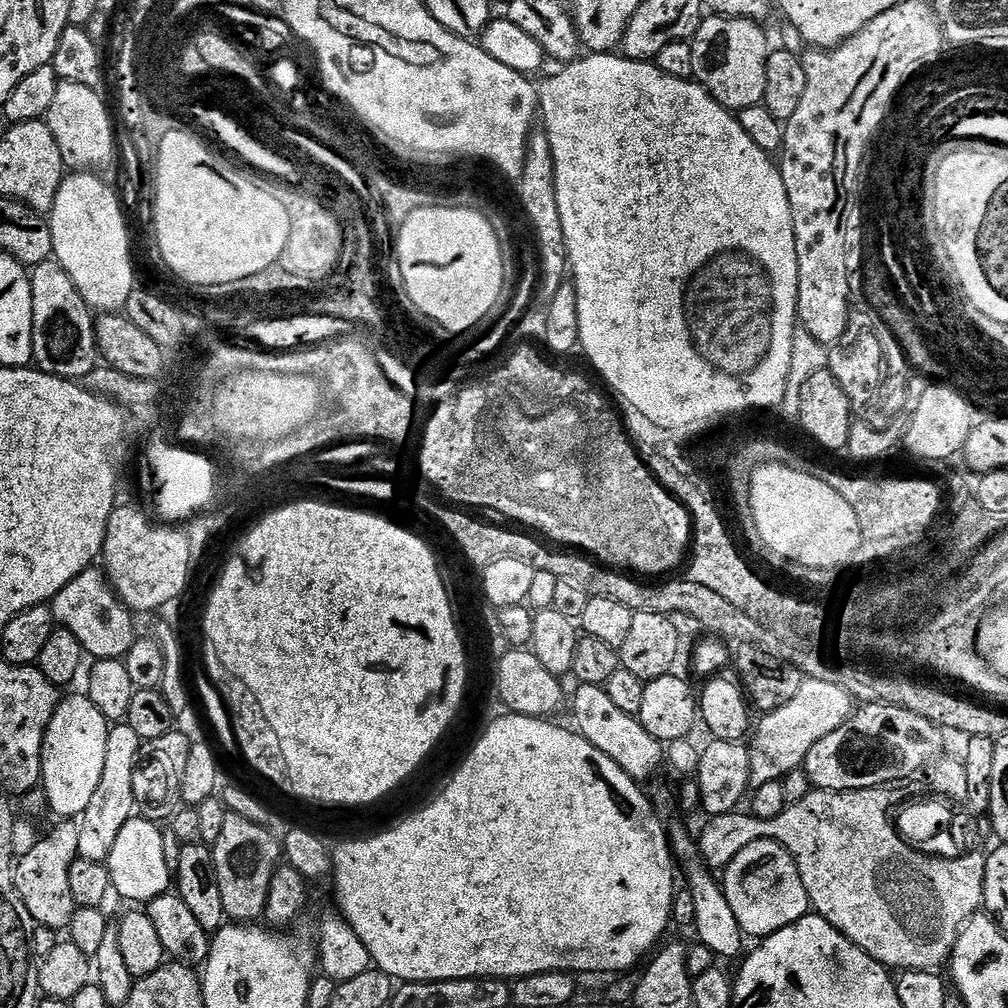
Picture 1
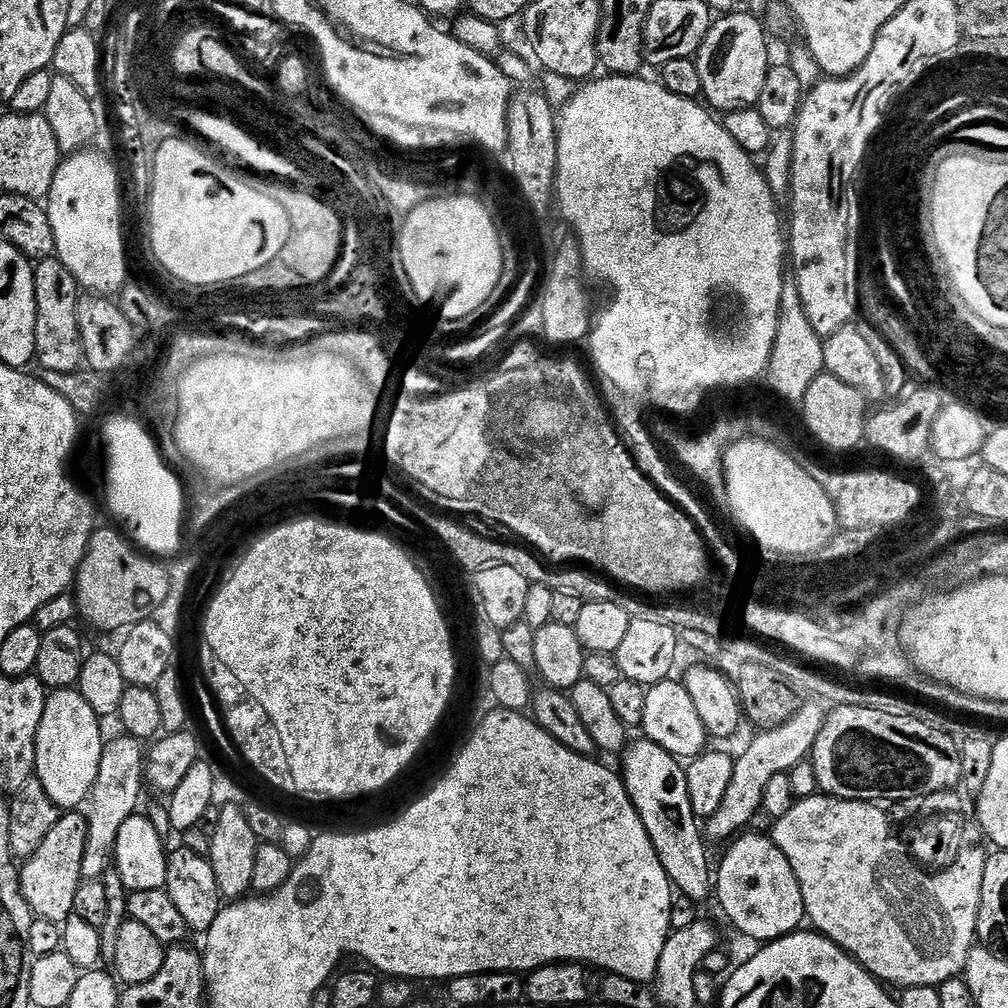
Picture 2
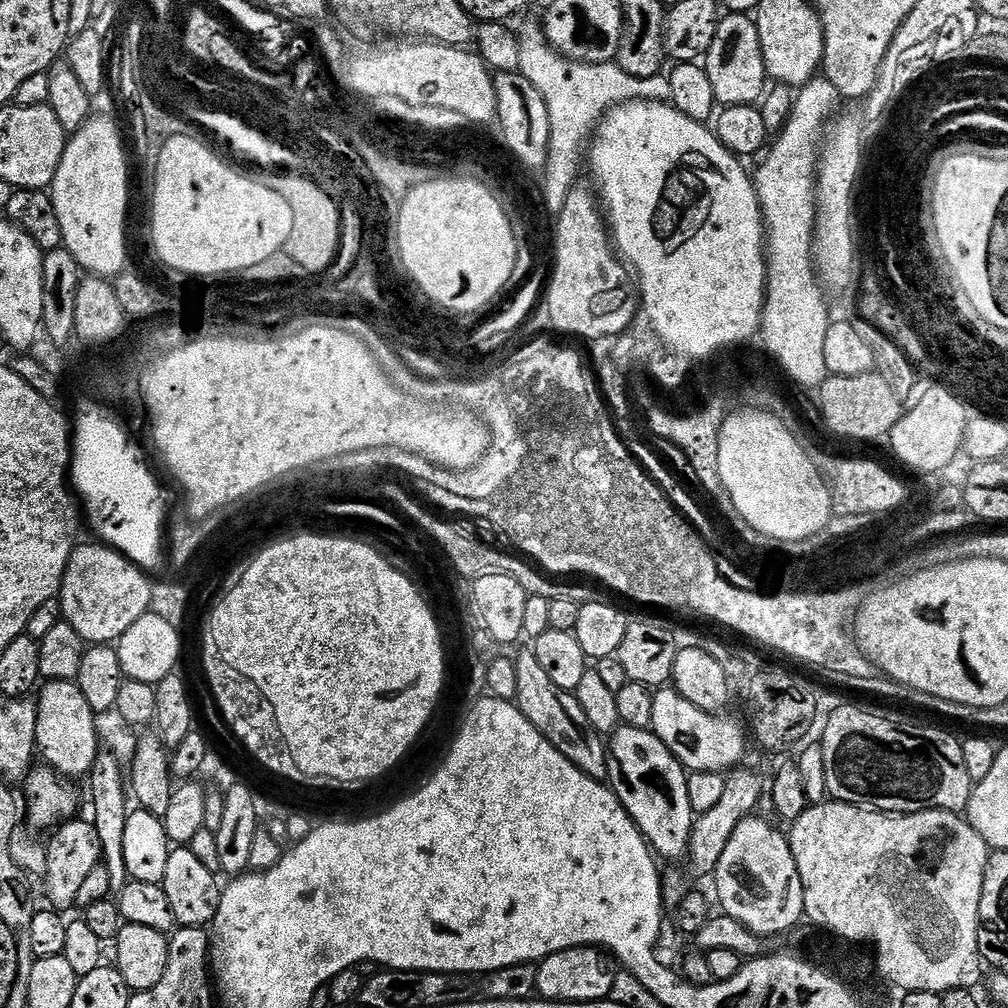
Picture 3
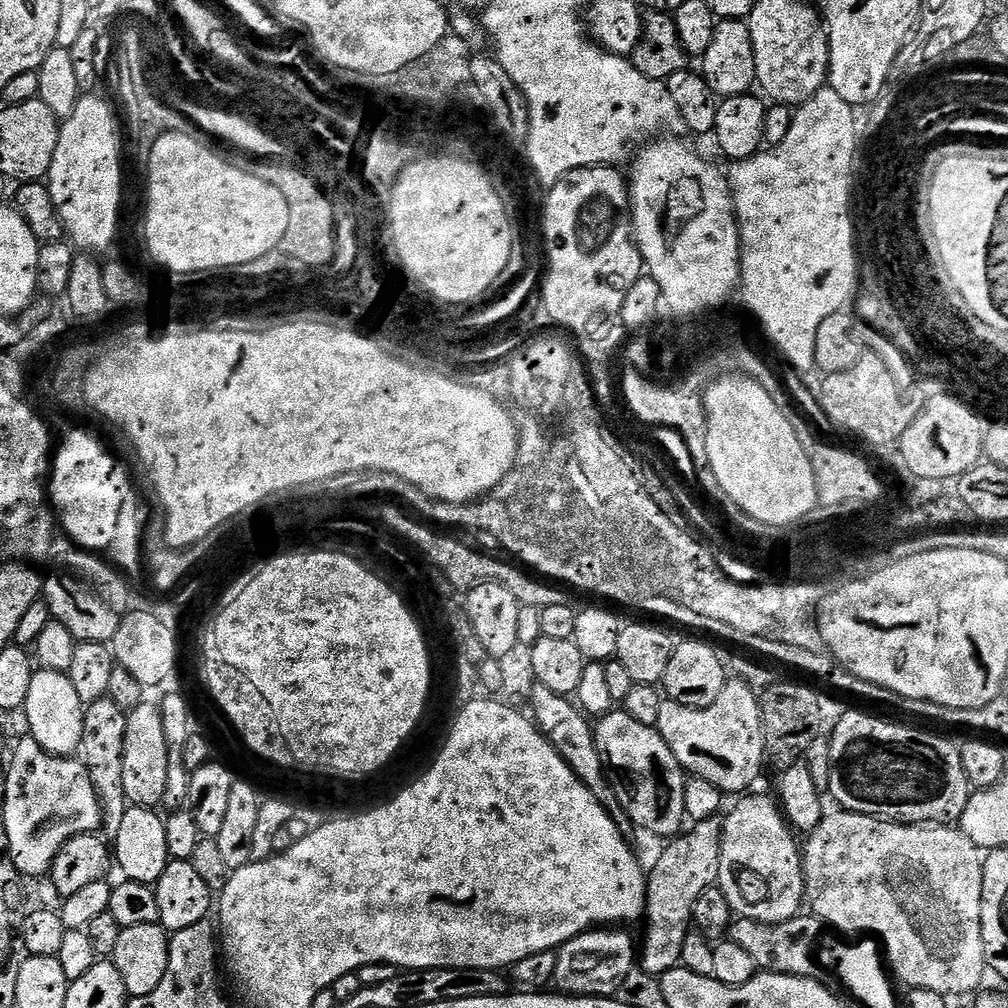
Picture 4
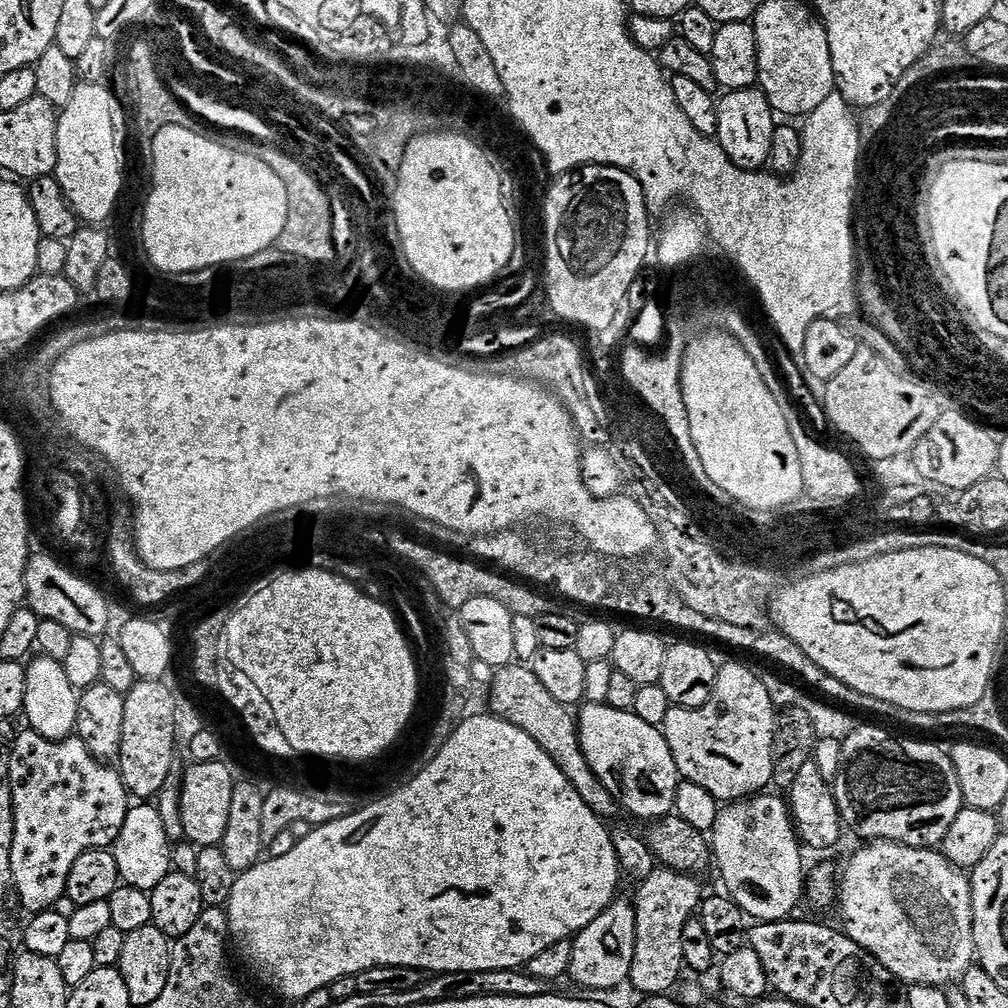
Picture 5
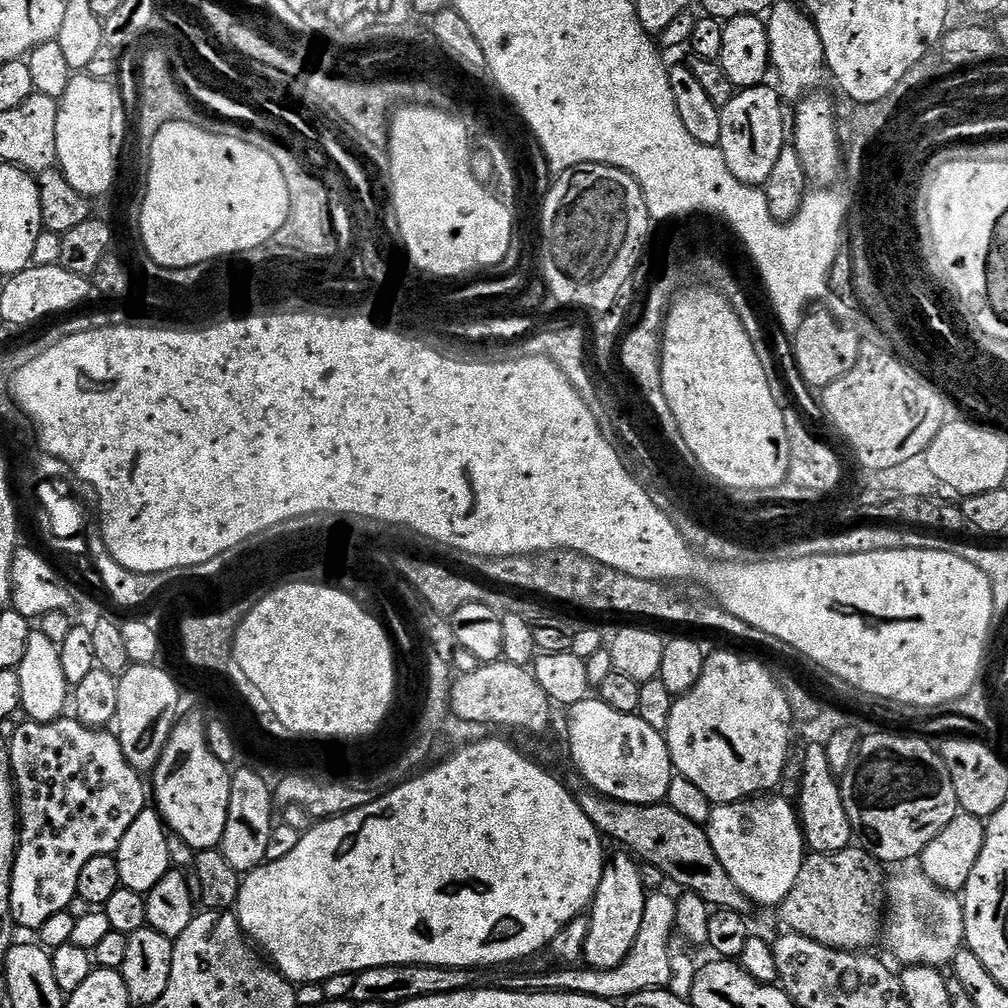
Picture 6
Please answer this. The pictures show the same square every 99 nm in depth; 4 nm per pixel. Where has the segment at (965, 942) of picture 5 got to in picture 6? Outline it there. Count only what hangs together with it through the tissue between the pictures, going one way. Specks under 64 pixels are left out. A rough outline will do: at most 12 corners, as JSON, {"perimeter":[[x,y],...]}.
{"perimeter":[[919,870],[886,884],[882,944],[900,966],[951,965],[964,906]]}

